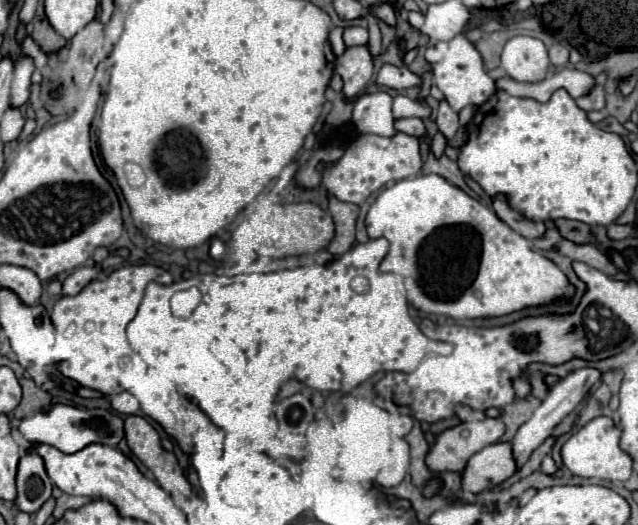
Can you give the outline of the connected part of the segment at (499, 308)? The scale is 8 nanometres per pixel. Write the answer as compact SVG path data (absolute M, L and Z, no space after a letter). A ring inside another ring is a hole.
M440 175L402 179L392 187L380 191L366 215L366 231L370 239L384 237L390 241L390 251L380 263L380 269L384 273L400 273L404 277L408 301L424 313L446 315L456 321L504 317L526 307L548 305L554 299L572 299L576 291L568 277L558 269L558 265L532 249L526 237L512 231L494 215L492 209L472 199ZM458 281L470 281L460 297Z

